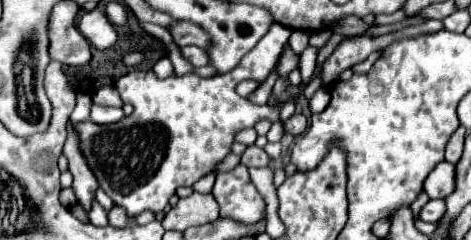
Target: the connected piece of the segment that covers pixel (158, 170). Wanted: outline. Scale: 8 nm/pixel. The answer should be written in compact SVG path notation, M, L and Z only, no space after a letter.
M270 25L268 33L242 57L236 69L210 79L194 73L158 79L154 71L130 71L118 77L115 87L123 102L133 106L134 113L114 125L96 125L92 121L76 125L80 149L110 199L130 215L138 215L144 209L160 213L178 187L190 187L216 169L230 153L236 131L254 127L262 117L276 121L278 109L268 105L258 107L234 89L244 79L264 81L276 65L290 33L284 25Z

